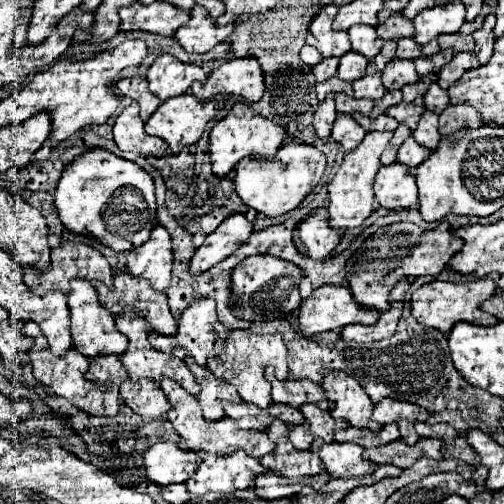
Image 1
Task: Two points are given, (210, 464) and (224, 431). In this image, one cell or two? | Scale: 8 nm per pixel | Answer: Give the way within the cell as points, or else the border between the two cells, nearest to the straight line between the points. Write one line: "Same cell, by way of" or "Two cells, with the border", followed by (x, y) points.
Two cells, with the border (201, 453), (229, 456), (241, 450), (245, 451), (249, 457), (259, 460)

